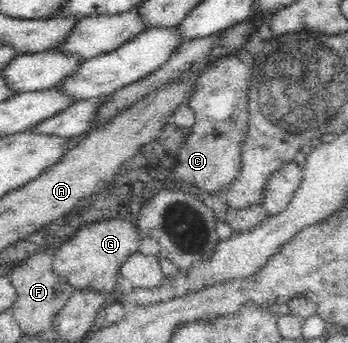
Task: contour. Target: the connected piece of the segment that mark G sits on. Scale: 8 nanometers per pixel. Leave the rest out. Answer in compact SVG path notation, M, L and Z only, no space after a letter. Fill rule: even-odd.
M113 219L113 222L109 220L95 226L91 224L89 228L82 228L70 241L63 241L53 252L53 272L73 292L95 291L106 298L115 288L121 265L138 252L142 239L136 227L123 219Z

